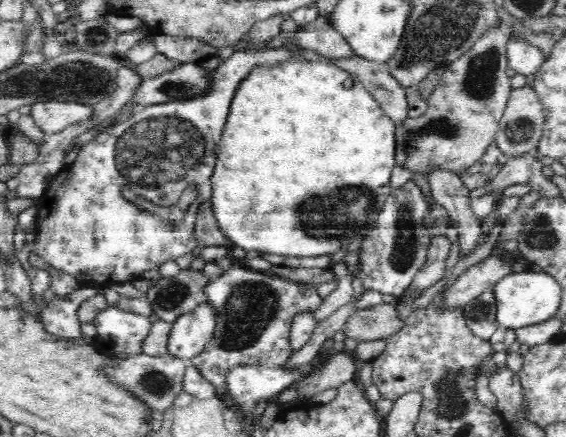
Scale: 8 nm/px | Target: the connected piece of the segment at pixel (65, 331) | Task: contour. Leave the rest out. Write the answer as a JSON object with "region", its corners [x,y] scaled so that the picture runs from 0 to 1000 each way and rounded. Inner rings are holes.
{"region":[[[154,654],[133,664],[120,677],[97,682],[88,675],[85,686],[76,691],[78,712],[72,732],[87,767],[104,778],[125,778],[136,783],[145,773],[143,739],[138,730],[138,707],[152,684],[161,684],[171,673],[166,657]]]}

